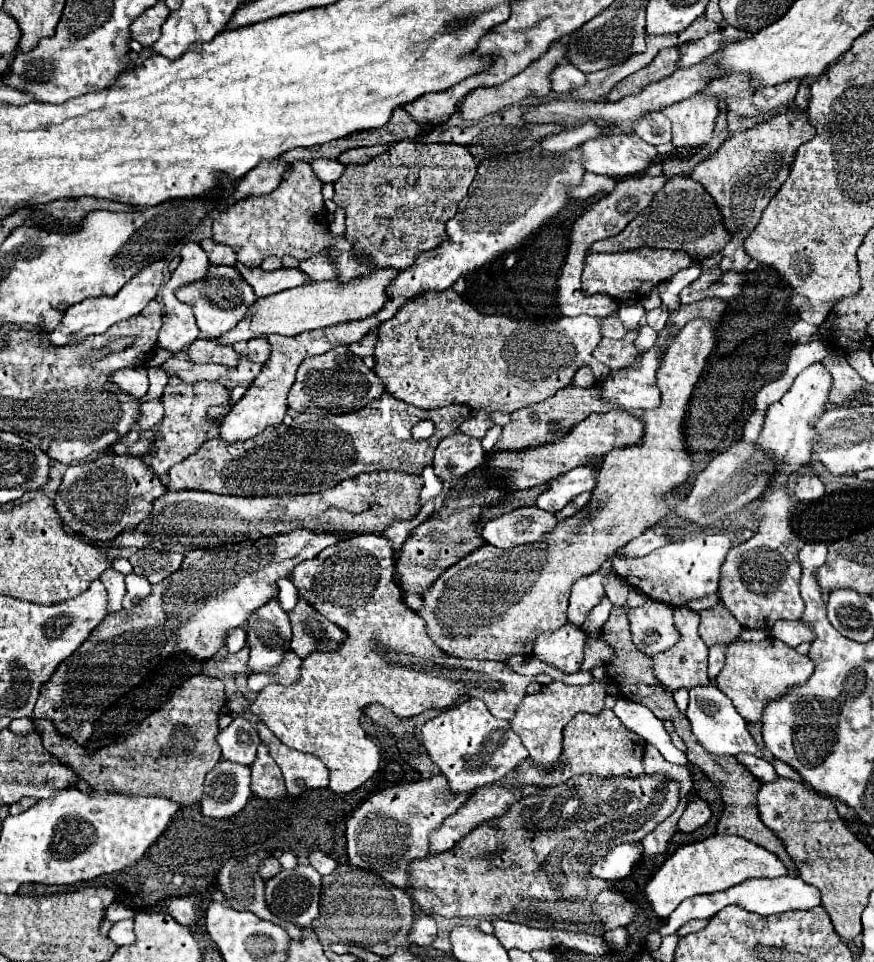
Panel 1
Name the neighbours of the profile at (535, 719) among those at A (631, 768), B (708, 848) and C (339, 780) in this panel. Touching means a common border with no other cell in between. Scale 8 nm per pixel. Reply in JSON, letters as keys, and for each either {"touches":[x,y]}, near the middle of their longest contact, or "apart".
{"A":{"touches":[562,740]},"B":"apart","C":{"touches":[517,706]}}

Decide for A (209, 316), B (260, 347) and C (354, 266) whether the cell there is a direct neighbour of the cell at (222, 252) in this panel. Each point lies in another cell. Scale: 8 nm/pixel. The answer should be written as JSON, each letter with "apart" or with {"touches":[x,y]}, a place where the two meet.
{"A":{"touches":[221,264]},"B":"apart","C":{"touches":[227,245]}}

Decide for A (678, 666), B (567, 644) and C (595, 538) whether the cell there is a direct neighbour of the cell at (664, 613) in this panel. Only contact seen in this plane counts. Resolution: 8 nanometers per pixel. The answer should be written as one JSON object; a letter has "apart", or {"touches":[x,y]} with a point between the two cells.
{"A":{"touches":[675,629]},"B":"apart","C":"apart"}

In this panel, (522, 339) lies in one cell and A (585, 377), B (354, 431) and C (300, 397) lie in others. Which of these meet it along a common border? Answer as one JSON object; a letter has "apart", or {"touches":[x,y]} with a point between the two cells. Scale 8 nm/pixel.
{"A":{"touches":[590,368]},"B":{"touches":[425,409]},"C":{"touches":[379,379]}}

